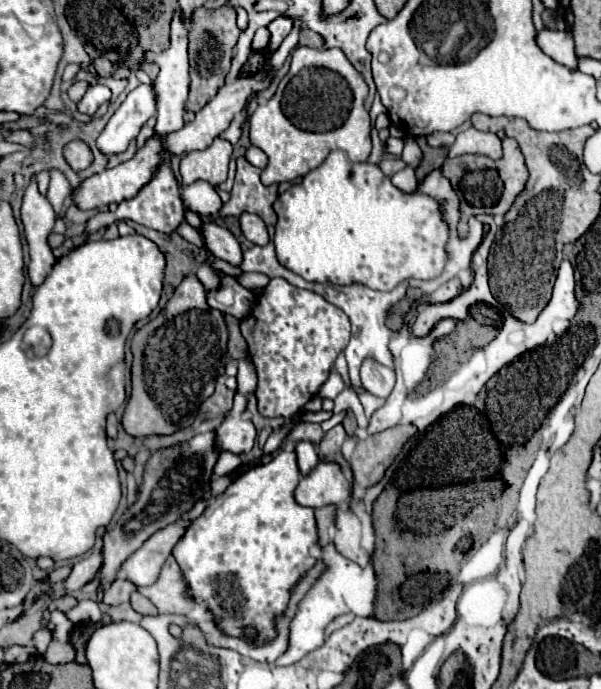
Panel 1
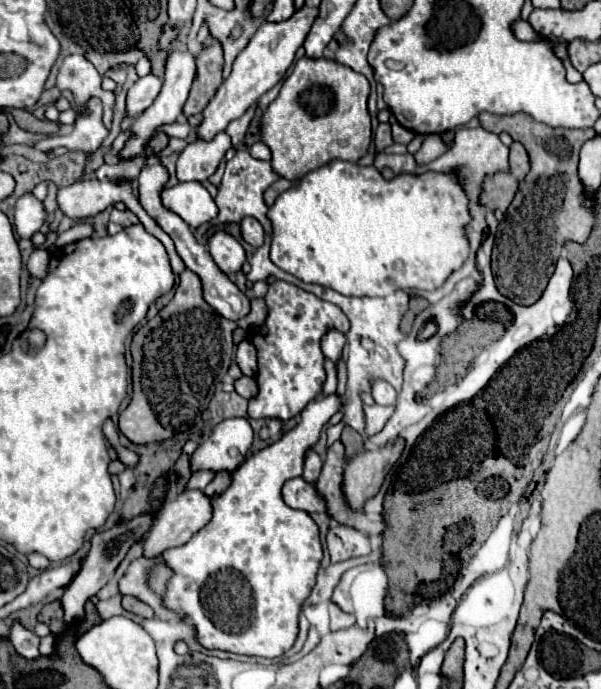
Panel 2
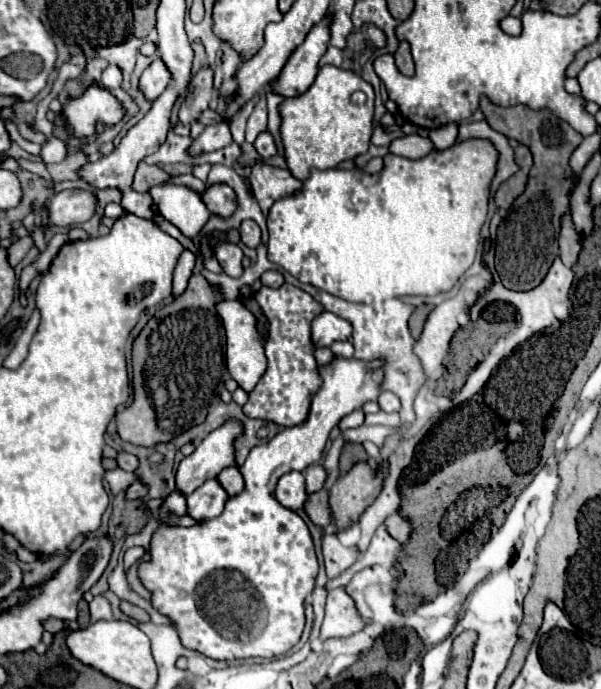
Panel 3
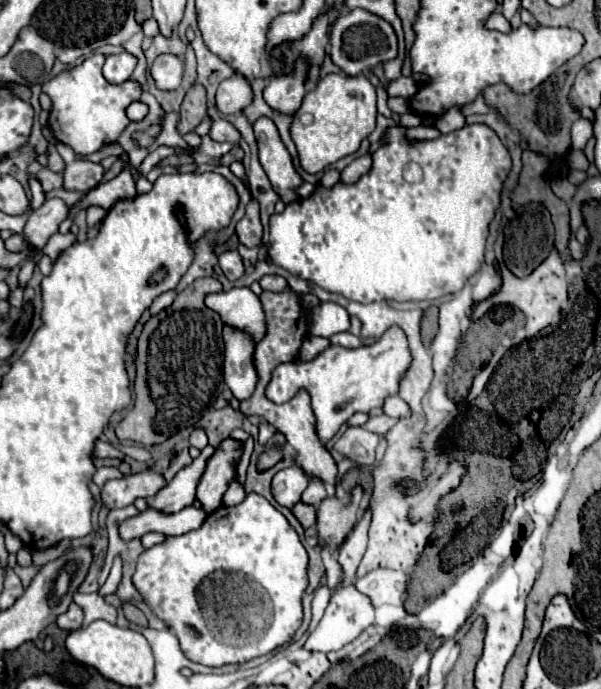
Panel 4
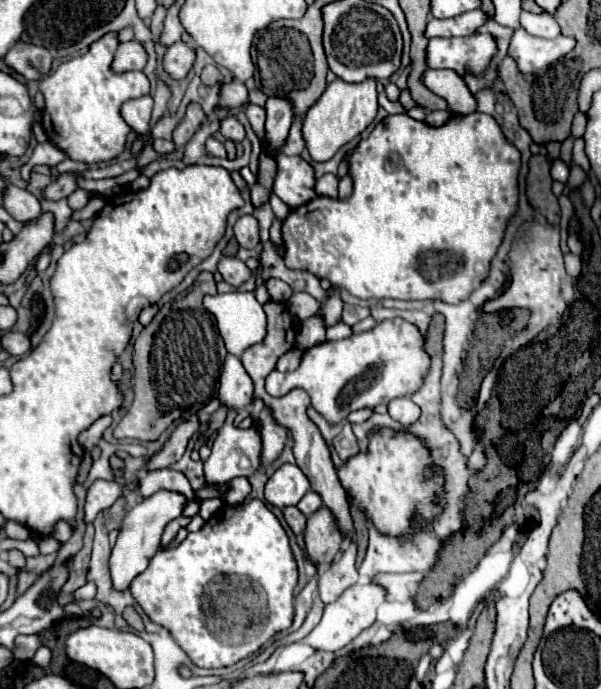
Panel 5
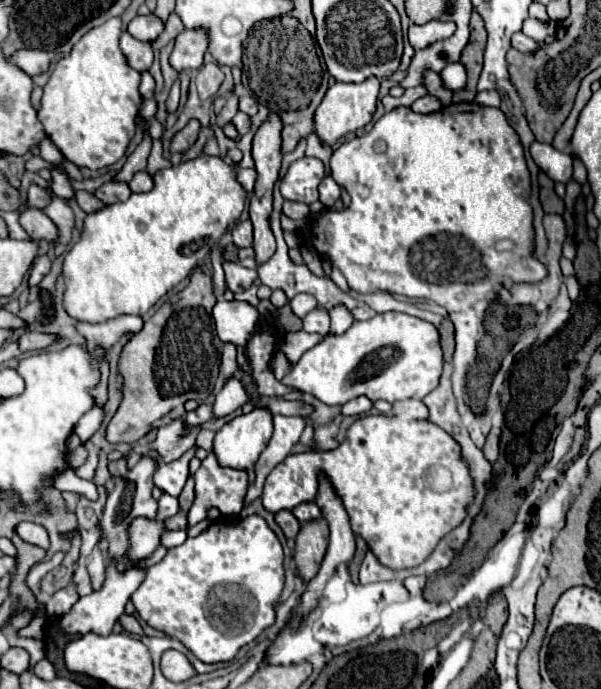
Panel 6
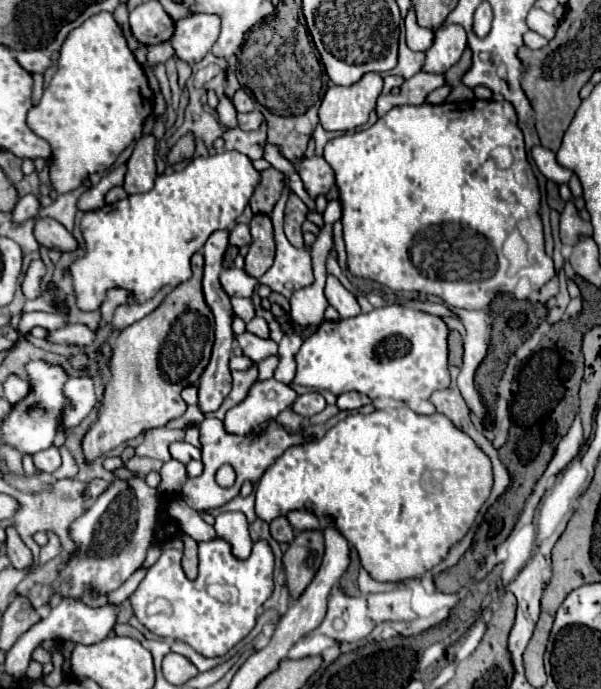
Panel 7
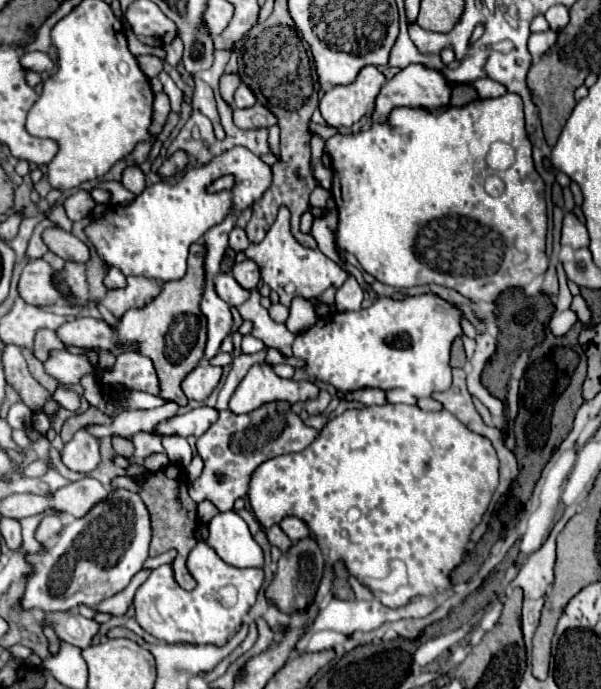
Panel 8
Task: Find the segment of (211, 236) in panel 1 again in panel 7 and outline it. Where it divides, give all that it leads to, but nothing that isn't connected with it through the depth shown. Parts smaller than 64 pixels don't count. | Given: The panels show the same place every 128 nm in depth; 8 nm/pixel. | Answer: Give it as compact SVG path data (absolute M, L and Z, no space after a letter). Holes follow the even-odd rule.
M226 268L220 274L220 284L228 296L238 296L238 298L250 298L258 286L258 280L248 276L240 268Z

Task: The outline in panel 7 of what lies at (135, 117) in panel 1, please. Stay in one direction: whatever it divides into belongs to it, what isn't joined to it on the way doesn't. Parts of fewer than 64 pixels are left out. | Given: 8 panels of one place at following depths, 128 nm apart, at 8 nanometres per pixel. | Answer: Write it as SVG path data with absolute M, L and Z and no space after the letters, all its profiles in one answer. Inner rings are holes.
M194 14L176 22L176 32L170 44L176 50L176 56L194 64L204 58L220 34L220 16L212 14Z

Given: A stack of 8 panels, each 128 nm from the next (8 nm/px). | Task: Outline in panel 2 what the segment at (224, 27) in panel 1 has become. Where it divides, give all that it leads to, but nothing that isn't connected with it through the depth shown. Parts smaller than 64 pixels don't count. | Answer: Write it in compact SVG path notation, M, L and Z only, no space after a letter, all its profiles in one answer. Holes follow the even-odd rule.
M212 42L196 56L198 70L196 70L196 80L192 84L190 96L184 104L186 118L192 114L200 114L206 108L206 104L212 100L218 86L222 84L222 64L224 58L218 42Z

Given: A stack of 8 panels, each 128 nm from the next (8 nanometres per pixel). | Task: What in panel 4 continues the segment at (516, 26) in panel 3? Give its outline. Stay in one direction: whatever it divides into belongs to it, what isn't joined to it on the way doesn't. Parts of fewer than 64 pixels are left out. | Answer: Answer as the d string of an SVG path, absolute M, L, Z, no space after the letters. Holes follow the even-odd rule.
M492 12L492 16L488 16L488 20L484 22L484 26L488 30L498 30L498 32L510 32L510 24L508 20L500 14L500 12Z

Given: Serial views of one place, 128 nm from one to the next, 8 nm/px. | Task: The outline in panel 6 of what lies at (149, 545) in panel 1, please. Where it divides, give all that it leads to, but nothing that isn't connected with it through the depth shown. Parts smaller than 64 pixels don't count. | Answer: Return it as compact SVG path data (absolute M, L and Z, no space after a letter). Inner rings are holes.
M254 408L252 412L248 414L240 414L236 418L232 418L230 422L226 422L218 432L216 432L216 438L214 438L214 452L218 456L218 462L222 466L232 466L232 468L244 468L248 470L249 485L255 481L255 464L258 462L258 456L260 452L266 448L272 432L270 432L270 426L272 426L272 414L268 408Z

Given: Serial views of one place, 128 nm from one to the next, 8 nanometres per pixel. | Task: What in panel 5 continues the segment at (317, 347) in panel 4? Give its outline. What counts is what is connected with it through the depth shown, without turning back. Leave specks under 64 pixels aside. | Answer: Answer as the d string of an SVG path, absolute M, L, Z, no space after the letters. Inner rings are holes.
M320 312L302 320L298 326L298 332L296 332L296 346L300 350L306 350L318 342L324 342L326 340L324 330L326 330L326 326L324 326L324 318Z

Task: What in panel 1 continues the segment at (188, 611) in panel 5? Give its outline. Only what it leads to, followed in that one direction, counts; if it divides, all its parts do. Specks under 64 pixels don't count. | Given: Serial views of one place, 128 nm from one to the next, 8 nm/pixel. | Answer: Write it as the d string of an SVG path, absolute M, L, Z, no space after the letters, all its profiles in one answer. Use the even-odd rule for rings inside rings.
M278 450L268 464L254 466L242 472L222 494L208 500L206 510L182 540L172 550L186 580L186 596L196 604L204 604L212 614L216 626L234 638L248 638L246 628L254 630L250 644L266 644L276 638L276 618L288 608L292 590L304 574L316 564L310 548L318 544L318 526L312 508L296 504L292 492L300 482L300 470L294 450Z

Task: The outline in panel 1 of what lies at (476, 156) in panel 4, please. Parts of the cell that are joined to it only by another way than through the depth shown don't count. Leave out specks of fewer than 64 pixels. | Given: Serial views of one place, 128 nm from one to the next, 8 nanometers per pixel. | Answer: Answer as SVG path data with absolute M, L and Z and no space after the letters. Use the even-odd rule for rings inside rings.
M340 150L332 152L324 164L280 194L274 212L278 216L274 234L278 262L308 282L330 282L338 286L364 284L378 292L390 292L396 284L410 278L432 280L440 276L448 262L448 224L444 224L440 202L420 192L408 194L398 190L376 164L354 164Z

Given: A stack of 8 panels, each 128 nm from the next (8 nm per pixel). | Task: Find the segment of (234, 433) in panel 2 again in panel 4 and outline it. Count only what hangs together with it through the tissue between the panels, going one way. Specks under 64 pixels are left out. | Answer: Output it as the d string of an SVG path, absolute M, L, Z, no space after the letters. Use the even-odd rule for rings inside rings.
M206 446L188 468L180 470L172 482L168 482L156 496L152 496L152 500L148 500L148 508L164 512L164 514L174 514L190 506L194 502L196 484L206 468L206 460L212 454L214 454L214 448Z

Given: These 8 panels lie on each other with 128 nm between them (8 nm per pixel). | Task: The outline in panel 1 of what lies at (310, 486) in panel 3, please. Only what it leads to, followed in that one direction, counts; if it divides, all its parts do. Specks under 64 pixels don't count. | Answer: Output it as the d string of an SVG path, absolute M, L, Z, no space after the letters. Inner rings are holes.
M298 442L296 454L298 454L298 468L300 468L302 476L306 476L318 464L318 452L316 452L314 444L310 444L310 442Z

